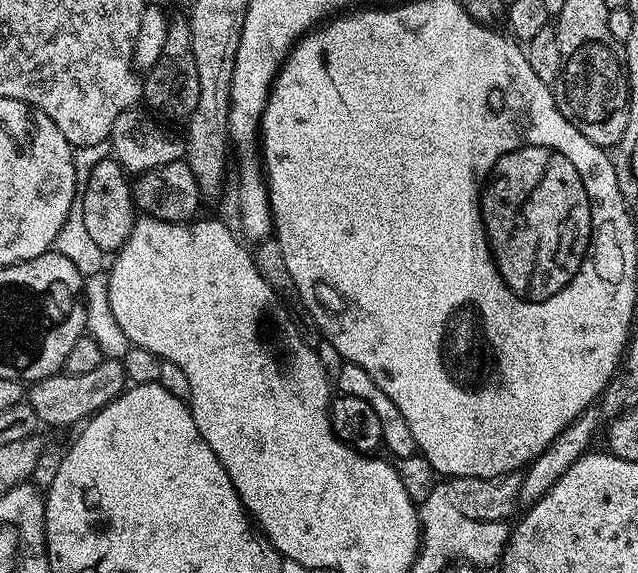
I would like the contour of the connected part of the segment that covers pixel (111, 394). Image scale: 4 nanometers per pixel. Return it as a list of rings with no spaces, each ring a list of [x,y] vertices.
[[[106,358],[91,372],[83,372],[83,376],[75,376],[58,372],[49,378],[40,378],[27,390],[27,401],[35,408],[35,416],[42,427],[73,426],[84,423],[86,419],[102,410],[108,402],[114,402],[127,389],[124,361]]]

